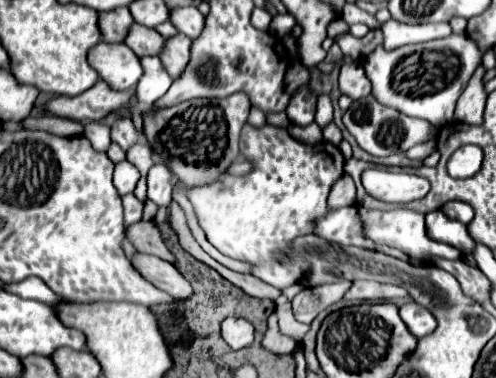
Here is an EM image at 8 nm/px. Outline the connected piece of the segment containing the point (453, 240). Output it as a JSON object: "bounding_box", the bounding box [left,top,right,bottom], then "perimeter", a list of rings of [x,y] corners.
{"bounding_box":[426,210,476,254],"perimeter":[[[442,210],[426,214],[426,234],[436,242],[462,250],[462,254],[472,254],[476,248],[476,240],[468,234],[468,228],[458,220],[450,220]]]}

